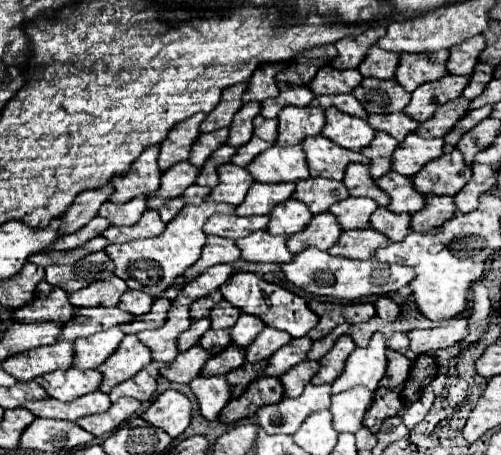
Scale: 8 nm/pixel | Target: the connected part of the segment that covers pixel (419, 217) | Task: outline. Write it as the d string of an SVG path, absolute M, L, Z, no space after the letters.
M425 195L425 207L417 213L413 213L411 229L415 231L427 231L437 229L445 221L449 221L455 215L455 201L449 195L437 197L437 195Z

